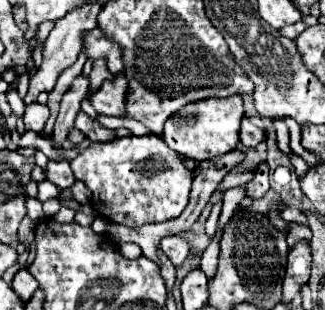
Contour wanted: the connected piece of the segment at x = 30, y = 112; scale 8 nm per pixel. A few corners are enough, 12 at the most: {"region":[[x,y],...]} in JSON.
{"region":[[47,105],[25,107],[27,131],[43,131],[51,111]]}

